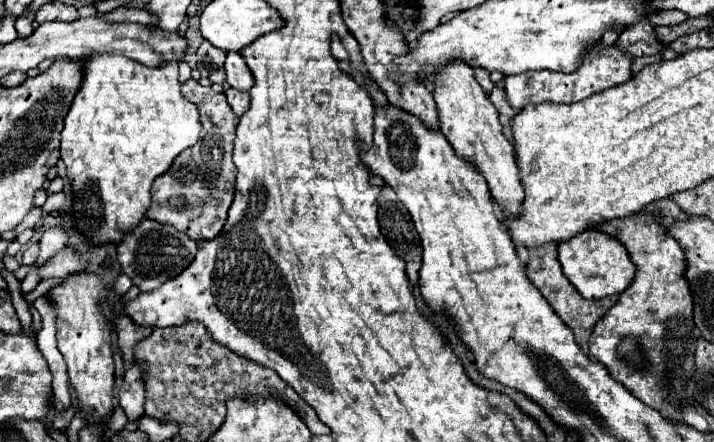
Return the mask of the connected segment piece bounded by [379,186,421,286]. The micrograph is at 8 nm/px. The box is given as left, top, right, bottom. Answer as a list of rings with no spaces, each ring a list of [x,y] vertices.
[[[389,186],[381,188],[379,196],[379,224],[385,240],[393,248],[393,252],[405,260],[407,264],[407,278],[415,286],[419,278],[419,268],[421,268],[421,240],[419,234],[415,232],[411,218],[403,204],[397,200],[395,192]]]

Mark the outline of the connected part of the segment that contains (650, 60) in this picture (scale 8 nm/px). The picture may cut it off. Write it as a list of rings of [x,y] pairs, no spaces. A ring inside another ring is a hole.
[[[655,54],[655,56],[643,56],[643,58],[635,58],[635,60],[633,60],[633,74],[637,74],[637,72],[641,72],[645,66],[655,64],[655,62],[661,62],[661,60],[663,60],[663,56],[661,56],[661,54]]]

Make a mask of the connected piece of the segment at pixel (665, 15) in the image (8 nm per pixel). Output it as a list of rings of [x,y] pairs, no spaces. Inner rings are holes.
[[[659,10],[657,14],[649,16],[649,22],[653,26],[675,26],[681,24],[683,20],[687,20],[687,16],[679,10]]]

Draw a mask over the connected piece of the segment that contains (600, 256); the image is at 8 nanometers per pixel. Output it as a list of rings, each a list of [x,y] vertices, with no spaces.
[[[585,230],[577,234],[577,244],[575,236],[559,244],[559,262],[563,266],[563,274],[567,280],[581,292],[583,298],[587,300],[599,300],[605,296],[621,294],[623,290],[629,288],[635,276],[635,264],[631,262],[627,250],[619,240],[613,236],[607,236],[599,230]]]

